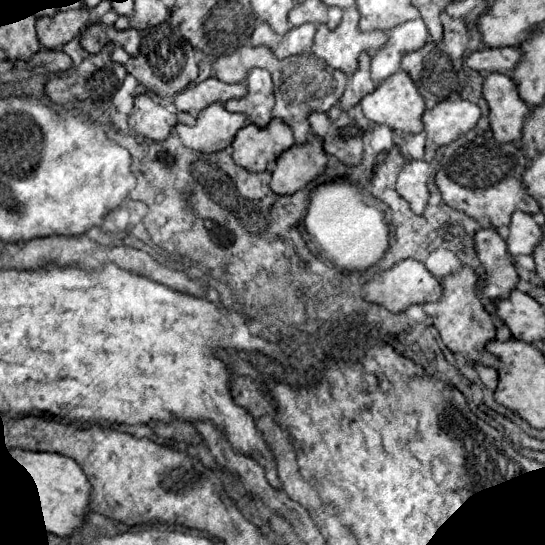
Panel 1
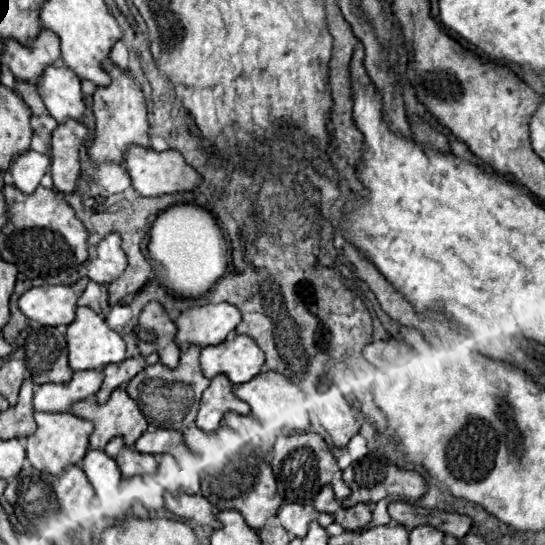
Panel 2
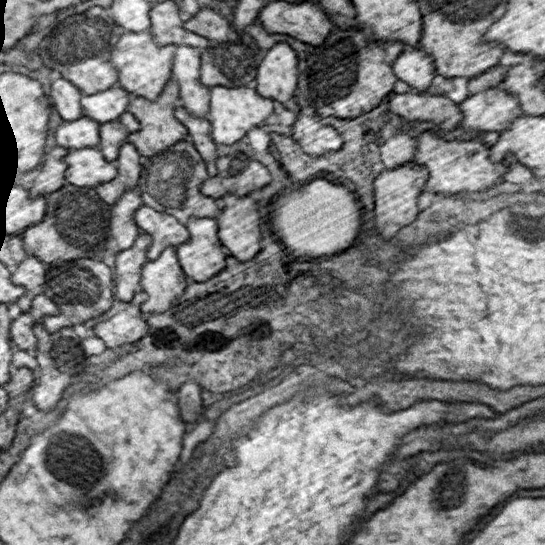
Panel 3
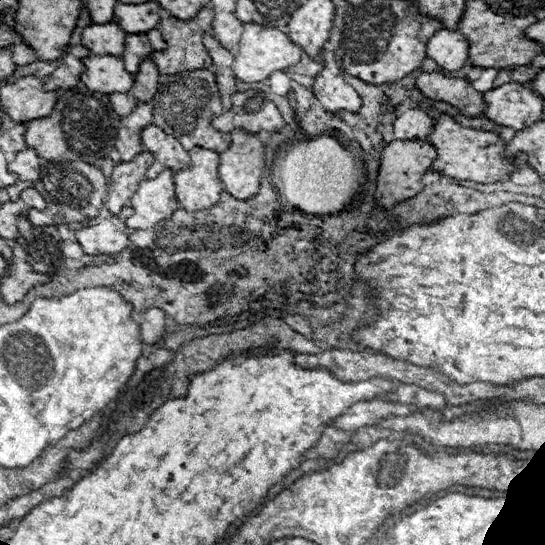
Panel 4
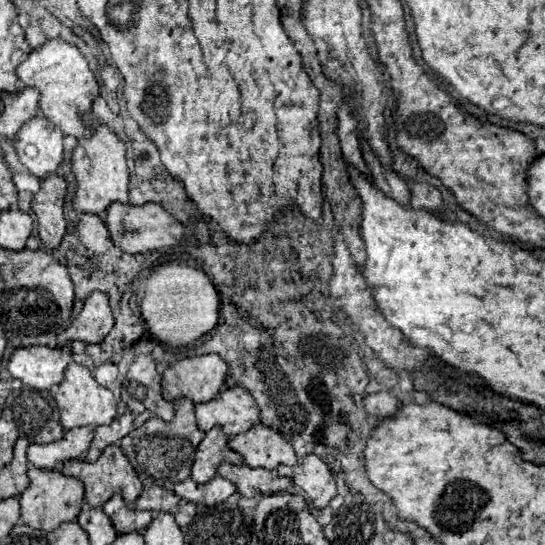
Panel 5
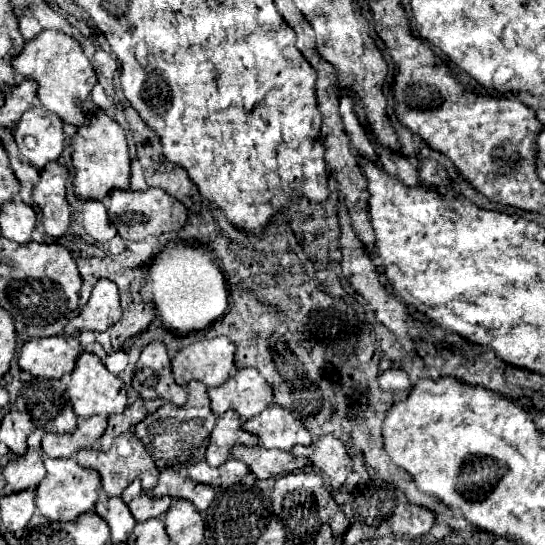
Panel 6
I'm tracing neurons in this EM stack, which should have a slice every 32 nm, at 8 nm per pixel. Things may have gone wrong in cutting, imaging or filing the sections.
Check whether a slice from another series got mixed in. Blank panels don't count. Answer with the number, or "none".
none

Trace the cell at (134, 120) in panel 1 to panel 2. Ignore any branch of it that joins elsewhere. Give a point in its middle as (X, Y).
(334, 413)

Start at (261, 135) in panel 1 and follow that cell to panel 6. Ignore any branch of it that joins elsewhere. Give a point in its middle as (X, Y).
(247, 392)

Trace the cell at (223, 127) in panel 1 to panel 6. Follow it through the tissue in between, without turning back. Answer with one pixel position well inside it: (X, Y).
(277, 429)

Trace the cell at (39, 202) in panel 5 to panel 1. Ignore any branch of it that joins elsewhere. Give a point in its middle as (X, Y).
(500, 278)

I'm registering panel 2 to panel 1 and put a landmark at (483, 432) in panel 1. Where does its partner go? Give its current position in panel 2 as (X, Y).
(148, 6)

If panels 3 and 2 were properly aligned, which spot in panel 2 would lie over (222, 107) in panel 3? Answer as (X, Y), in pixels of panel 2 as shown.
(89, 356)

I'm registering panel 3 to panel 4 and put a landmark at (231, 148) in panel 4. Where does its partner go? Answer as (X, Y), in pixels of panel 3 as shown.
(226, 211)

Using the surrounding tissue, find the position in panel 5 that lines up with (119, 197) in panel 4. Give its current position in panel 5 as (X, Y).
(273, 481)

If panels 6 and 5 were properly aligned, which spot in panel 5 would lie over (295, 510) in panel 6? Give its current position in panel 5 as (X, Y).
(277, 530)

